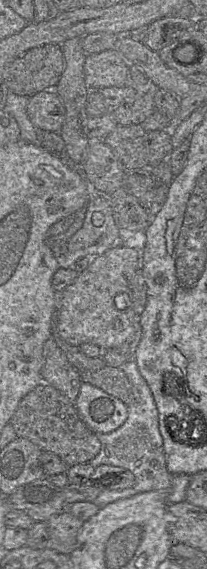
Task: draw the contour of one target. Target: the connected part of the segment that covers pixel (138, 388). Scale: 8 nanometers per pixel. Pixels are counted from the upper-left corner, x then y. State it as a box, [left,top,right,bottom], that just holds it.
[88,351,190,509]

